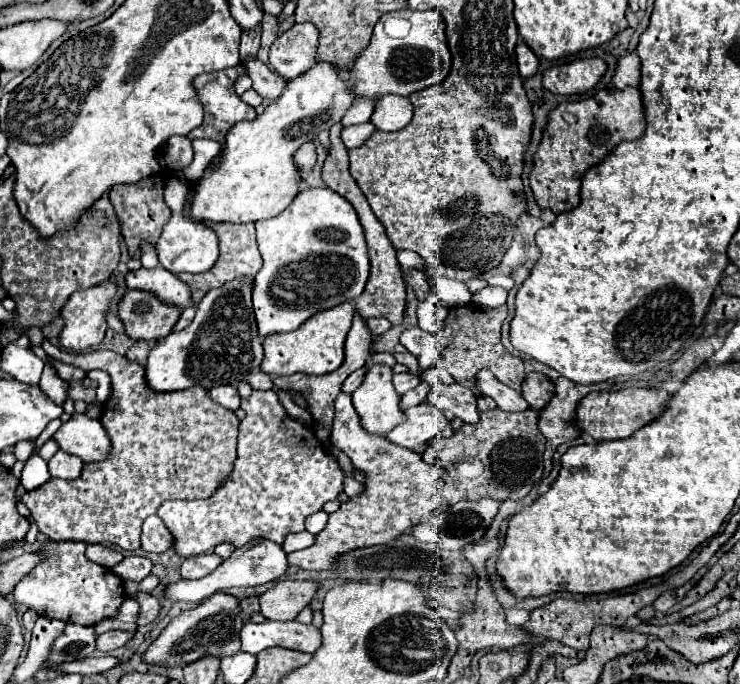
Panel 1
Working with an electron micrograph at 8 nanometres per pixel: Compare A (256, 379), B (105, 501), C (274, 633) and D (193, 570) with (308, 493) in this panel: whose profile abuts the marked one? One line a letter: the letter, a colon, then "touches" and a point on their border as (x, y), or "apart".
A: touches (262, 389)
B: touches (217, 487)
C: apart
D: touches (198, 554)

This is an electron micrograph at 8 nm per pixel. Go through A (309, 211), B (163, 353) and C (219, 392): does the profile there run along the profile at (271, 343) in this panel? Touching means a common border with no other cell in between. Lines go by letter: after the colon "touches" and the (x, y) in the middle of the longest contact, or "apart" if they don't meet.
A: touches (309, 318)
B: touches (262, 353)
C: apart

